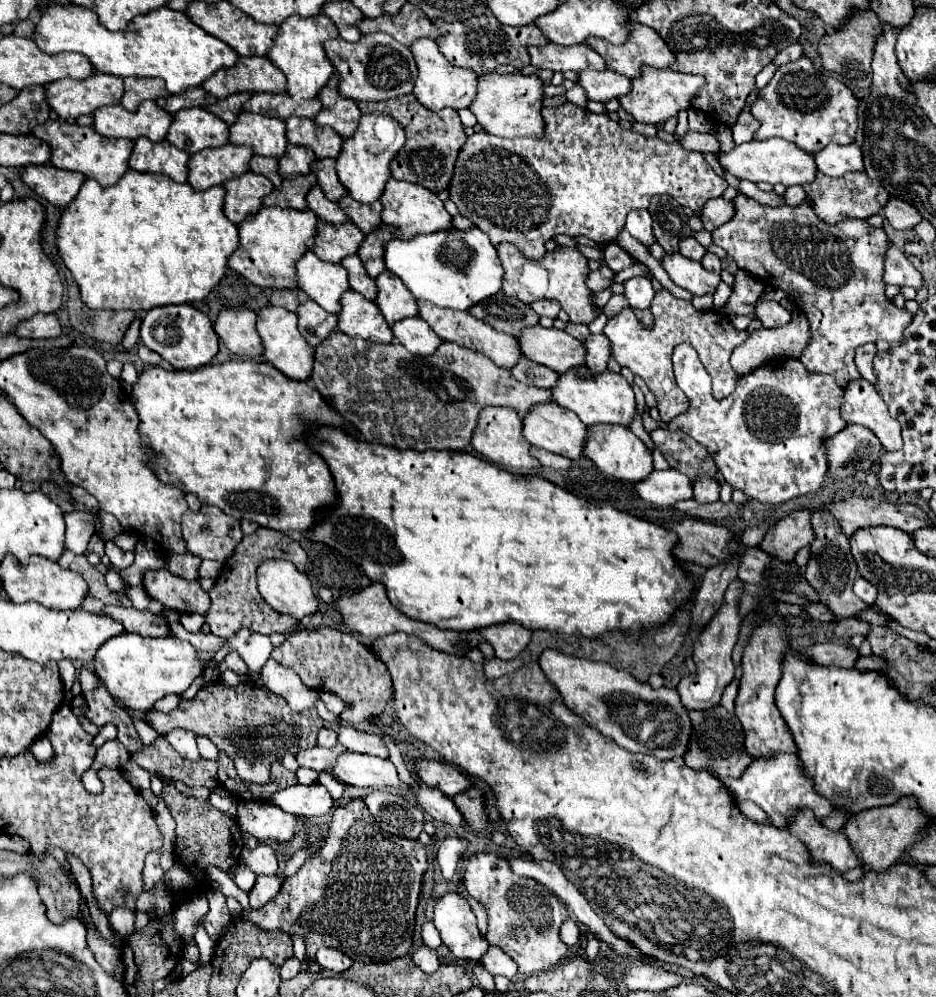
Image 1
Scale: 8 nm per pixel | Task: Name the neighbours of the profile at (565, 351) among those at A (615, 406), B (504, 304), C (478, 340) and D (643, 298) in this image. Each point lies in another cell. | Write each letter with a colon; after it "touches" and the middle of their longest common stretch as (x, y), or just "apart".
A: touches (571, 368)
B: touches (526, 327)
C: touches (518, 346)
D: apart

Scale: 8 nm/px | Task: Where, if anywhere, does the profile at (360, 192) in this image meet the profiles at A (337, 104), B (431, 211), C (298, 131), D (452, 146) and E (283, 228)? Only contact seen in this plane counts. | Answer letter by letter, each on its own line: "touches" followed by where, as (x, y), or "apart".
A: touches (355, 128)
B: touches (383, 188)
C: touches (340, 149)
D: touches (399, 125)
E: apart

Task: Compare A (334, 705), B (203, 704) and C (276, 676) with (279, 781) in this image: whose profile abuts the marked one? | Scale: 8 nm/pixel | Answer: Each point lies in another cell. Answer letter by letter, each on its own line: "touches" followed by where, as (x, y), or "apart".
A: apart
B: touches (269, 770)
C: apart

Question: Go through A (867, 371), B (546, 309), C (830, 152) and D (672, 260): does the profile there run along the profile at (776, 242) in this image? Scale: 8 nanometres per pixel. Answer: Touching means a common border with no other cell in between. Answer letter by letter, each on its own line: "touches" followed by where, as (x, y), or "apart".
A: touches (854, 356)
B: apart
C: apart
D: apart

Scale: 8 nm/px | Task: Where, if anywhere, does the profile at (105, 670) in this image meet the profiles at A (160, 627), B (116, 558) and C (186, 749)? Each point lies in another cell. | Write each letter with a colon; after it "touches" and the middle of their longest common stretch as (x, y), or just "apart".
A: touches (146, 635)
B: apart
C: apart

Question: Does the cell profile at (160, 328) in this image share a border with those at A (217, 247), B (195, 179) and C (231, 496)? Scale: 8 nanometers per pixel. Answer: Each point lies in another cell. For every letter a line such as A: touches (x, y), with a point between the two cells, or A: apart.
A: touches (169, 304)
B: apart
C: touches (195, 368)

